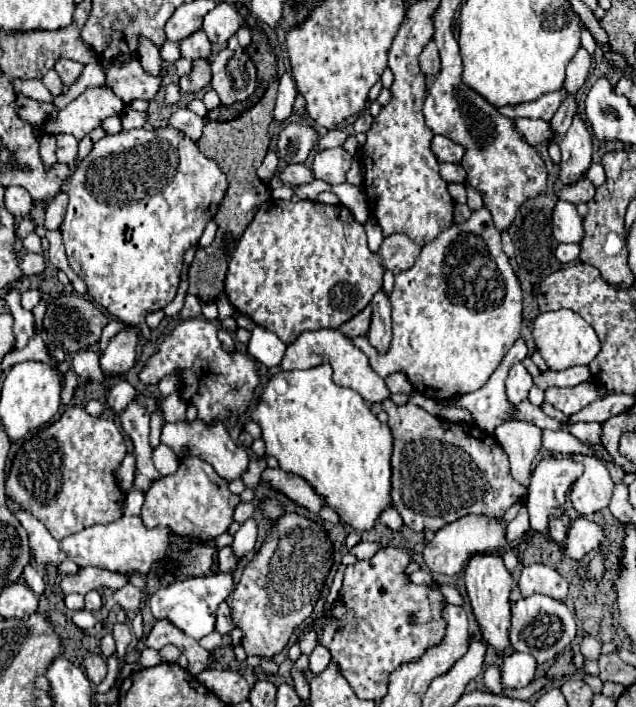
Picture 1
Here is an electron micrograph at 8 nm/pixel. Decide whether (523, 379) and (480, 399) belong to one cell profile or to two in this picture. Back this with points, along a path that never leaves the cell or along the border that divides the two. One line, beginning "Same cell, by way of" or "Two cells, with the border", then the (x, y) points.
Two cells, with the border (515, 405), (507, 398), (505, 382), (509, 373), (509, 368), (511, 368), (513, 364), (522, 361)

